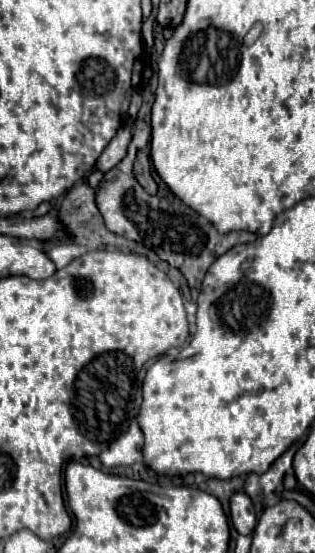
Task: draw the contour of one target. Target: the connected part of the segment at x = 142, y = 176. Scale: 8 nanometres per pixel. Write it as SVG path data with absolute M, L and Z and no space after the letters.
M138 158L138 160L136 160L136 164L134 164L134 176L136 176L136 180L140 182L140 186L142 186L148 194L156 194L158 186L156 186L156 182L154 182L154 178L152 178L150 164L148 164L146 158Z

